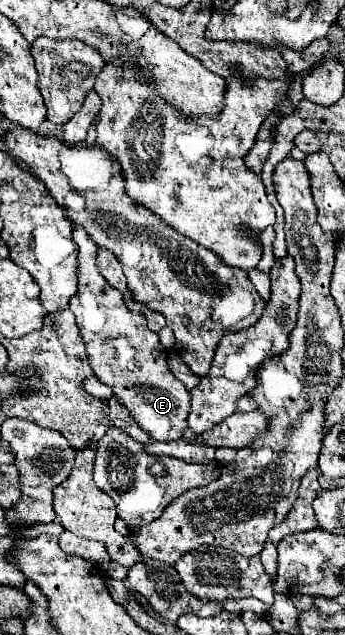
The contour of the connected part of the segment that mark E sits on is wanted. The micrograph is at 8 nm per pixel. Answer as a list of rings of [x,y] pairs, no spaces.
[[[73,223],[73,241],[79,247],[79,283],[69,309],[75,315],[95,377],[113,389],[113,395],[129,409],[129,415],[149,437],[157,441],[183,439],[189,429],[185,421],[189,415],[189,391],[169,371],[167,351],[159,343],[157,333],[149,331],[145,315],[131,311],[121,291],[103,279],[97,269],[99,247],[95,247],[95,241],[77,223]]]

